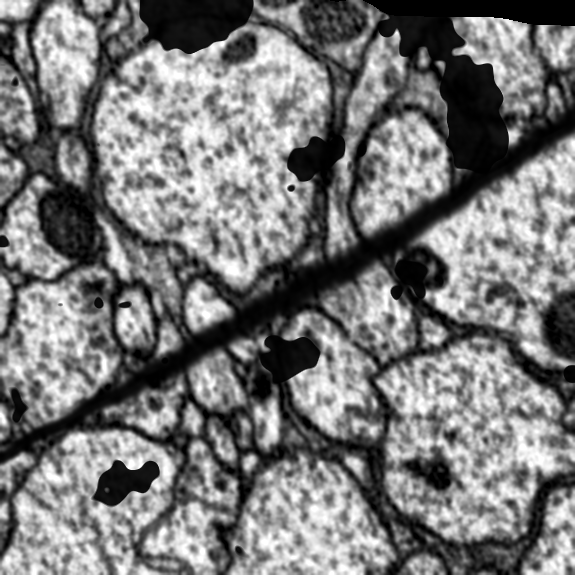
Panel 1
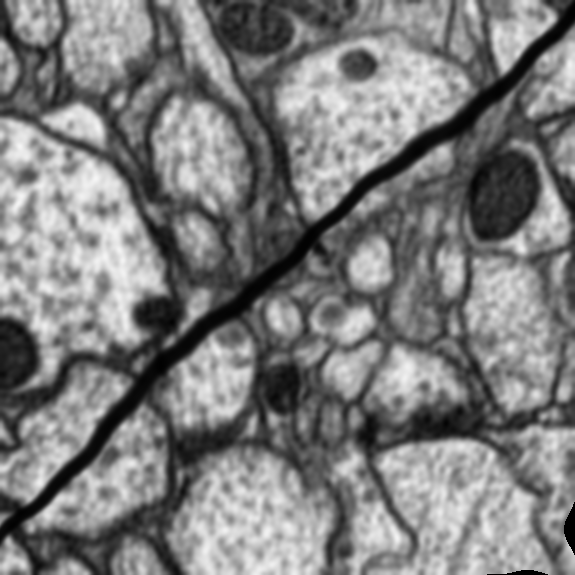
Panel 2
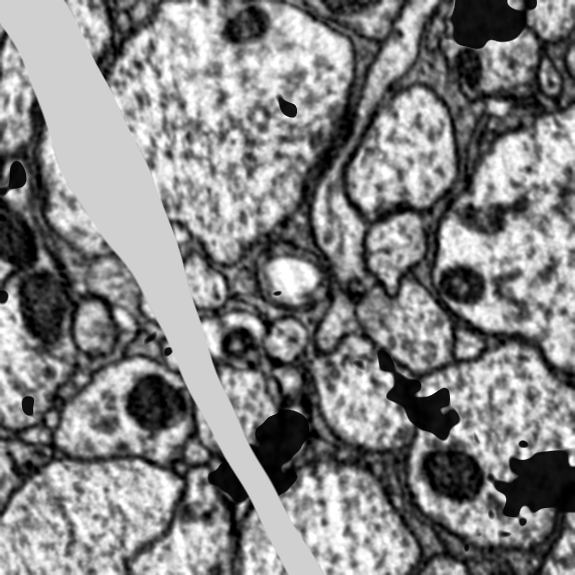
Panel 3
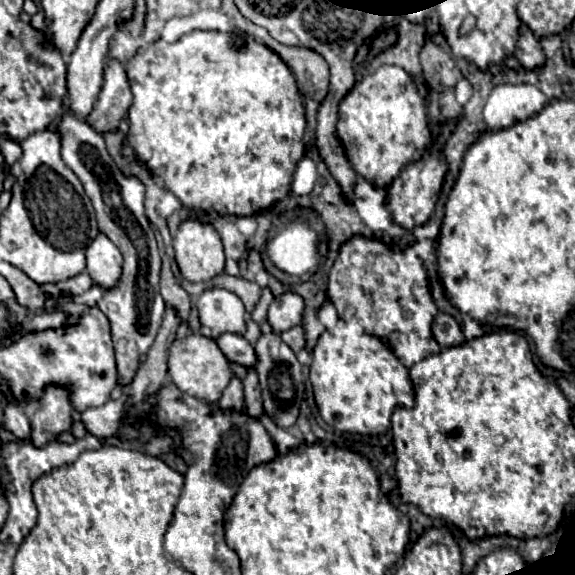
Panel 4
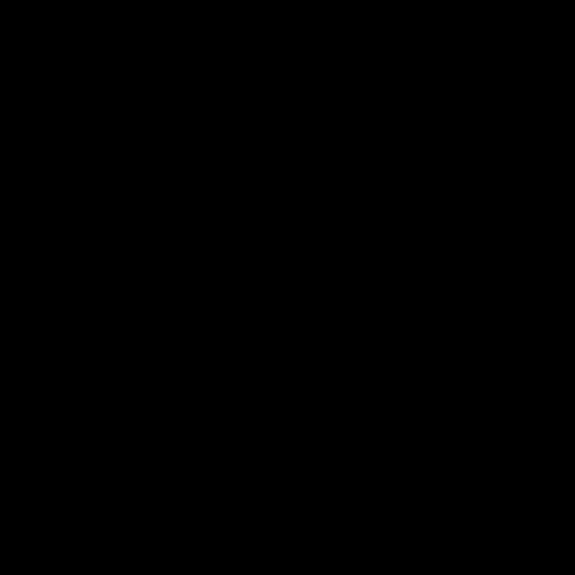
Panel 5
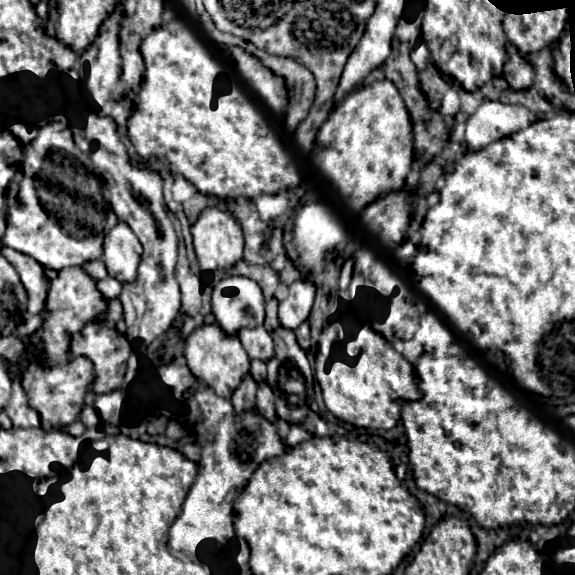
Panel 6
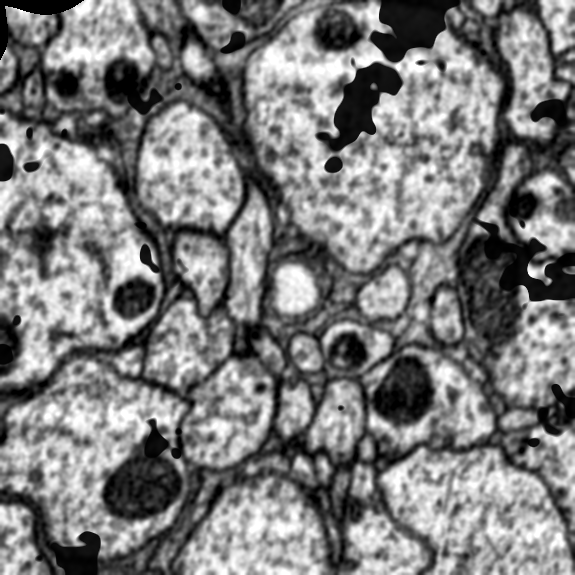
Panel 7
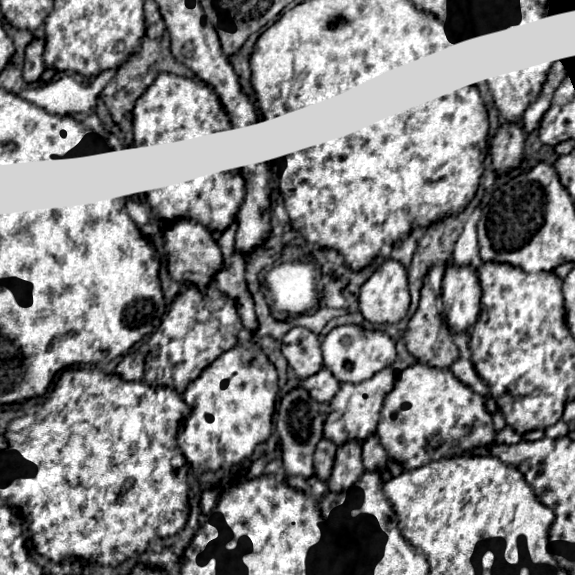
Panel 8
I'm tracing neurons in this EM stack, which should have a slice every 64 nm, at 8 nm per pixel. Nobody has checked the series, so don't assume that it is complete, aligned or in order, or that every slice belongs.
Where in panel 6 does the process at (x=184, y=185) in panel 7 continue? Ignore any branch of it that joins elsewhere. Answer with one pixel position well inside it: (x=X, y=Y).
(x=362, y=148)

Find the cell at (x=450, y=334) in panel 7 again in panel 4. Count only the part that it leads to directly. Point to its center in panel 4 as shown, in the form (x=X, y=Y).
(x=105, y=265)

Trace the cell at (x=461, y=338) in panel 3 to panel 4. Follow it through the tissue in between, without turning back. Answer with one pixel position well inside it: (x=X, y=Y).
(x=446, y=330)

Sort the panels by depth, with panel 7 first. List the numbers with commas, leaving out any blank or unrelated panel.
7, 3, 1, 8, 2, 6, 4

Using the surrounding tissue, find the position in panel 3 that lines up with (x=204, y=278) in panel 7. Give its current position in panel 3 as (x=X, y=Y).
(x=388, y=268)

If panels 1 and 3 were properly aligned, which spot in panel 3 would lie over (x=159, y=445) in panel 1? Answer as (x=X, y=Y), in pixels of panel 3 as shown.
(x=156, y=471)

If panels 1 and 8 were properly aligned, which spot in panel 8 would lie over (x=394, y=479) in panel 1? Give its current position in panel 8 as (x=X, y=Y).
(x=178, y=506)

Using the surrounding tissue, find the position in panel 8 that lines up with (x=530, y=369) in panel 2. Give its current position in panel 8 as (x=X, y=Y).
(x=541, y=389)

